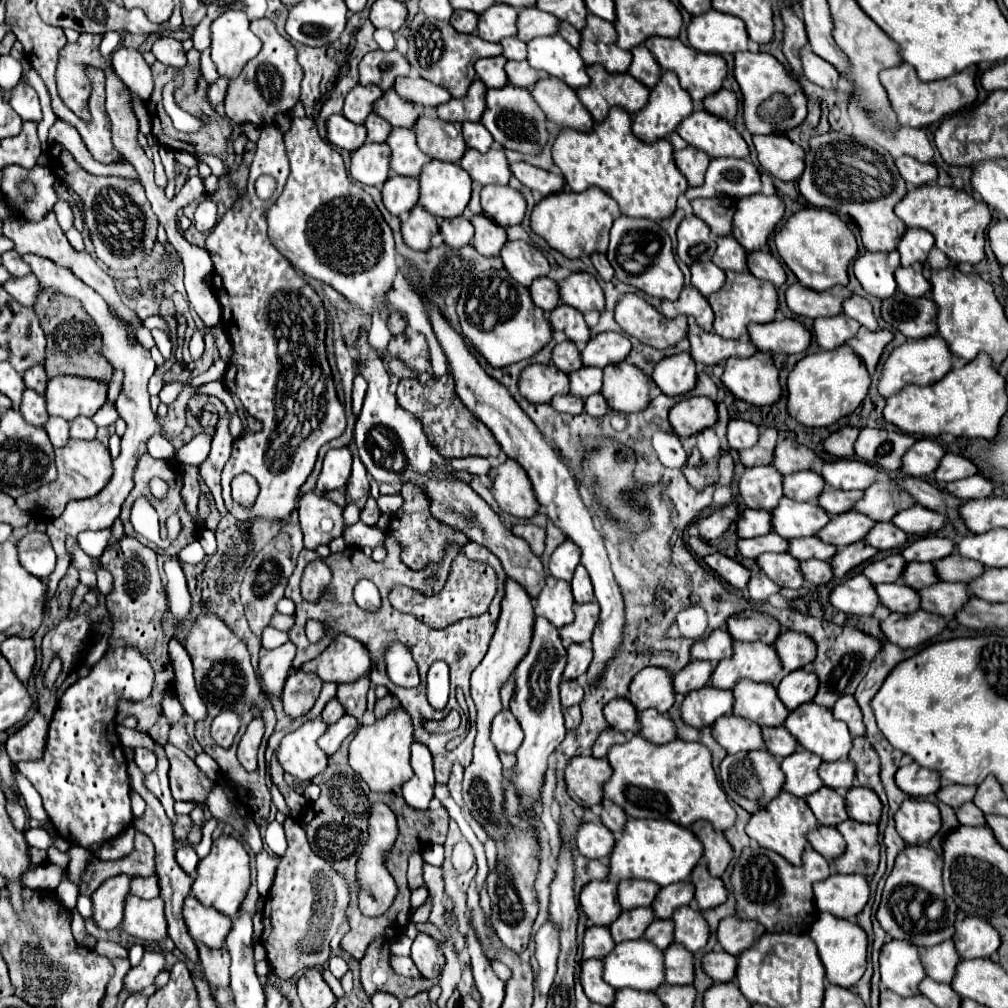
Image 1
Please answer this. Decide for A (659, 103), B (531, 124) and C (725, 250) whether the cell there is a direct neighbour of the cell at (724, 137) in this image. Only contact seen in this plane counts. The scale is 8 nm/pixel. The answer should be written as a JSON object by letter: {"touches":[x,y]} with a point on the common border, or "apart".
{"A":{"touches":[684,118]},"B":"apart","C":"apart"}

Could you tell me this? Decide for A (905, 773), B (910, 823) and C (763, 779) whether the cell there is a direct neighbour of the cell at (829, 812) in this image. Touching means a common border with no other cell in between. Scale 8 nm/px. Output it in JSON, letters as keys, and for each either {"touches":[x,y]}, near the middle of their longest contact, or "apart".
{"A":"apart","B":"apart","C":"apart"}

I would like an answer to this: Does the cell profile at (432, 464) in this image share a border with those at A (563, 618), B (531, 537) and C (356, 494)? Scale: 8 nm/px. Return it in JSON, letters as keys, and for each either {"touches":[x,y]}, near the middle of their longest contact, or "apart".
{"A":{"touches":[542,588]},"B":{"touches":[524,541]},"C":{"touches":[364,467]}}

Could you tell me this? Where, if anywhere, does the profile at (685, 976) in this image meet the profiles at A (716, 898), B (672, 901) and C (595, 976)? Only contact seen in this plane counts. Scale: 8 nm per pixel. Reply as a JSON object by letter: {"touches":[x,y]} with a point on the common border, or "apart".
{"A":"apart","B":"apart","C":"apart"}

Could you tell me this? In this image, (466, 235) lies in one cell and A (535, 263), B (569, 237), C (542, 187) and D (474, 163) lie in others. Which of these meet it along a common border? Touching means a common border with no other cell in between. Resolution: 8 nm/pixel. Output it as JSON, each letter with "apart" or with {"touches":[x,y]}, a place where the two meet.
{"A":"apart","B":"apart","C":"apart","D":"apart"}

